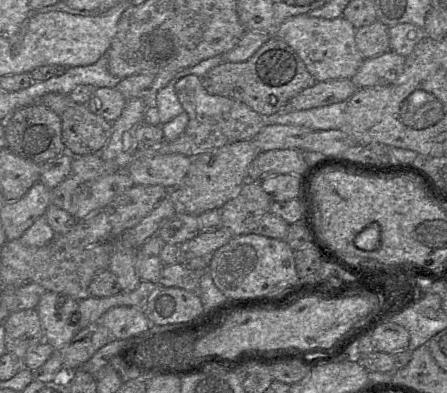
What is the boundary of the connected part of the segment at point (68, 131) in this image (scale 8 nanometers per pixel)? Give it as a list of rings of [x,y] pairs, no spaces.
[[[72,103],[62,114],[62,139],[66,151],[73,157],[99,154],[112,134],[112,123],[91,112],[86,105]]]

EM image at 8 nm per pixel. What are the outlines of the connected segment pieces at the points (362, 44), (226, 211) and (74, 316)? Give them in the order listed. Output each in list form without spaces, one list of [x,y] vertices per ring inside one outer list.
[[[379,21],[356,29],[356,46],[364,59],[374,58],[390,51],[389,27]]]
[[[247,181],[238,195],[219,209],[222,226],[233,236],[253,234],[260,220],[270,213],[272,203],[259,181]]]
[[[46,291],[36,306],[43,339],[54,350],[61,349],[80,330],[78,301],[61,293]]]

